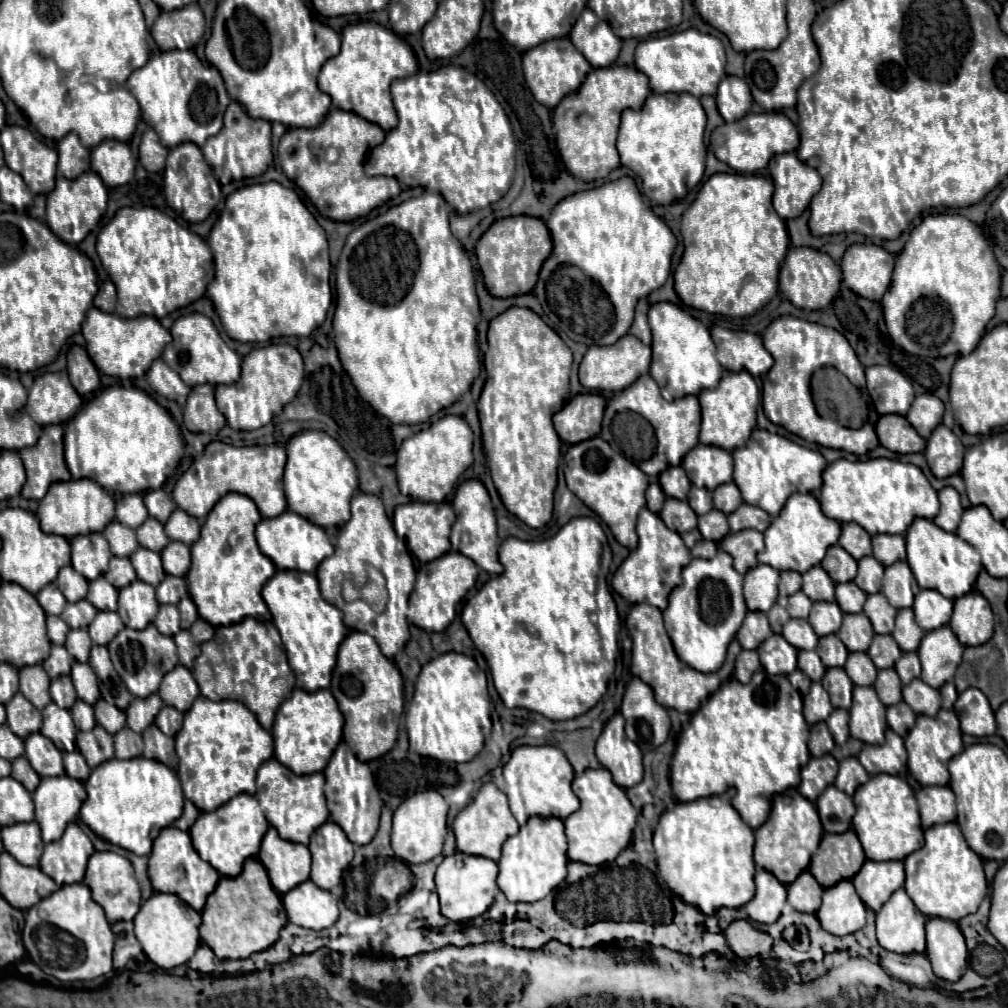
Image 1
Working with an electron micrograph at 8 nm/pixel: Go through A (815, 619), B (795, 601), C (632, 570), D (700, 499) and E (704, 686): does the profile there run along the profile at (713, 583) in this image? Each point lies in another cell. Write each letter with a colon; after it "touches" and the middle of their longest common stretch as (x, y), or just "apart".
A: apart
B: apart
C: touches (678, 586)
D: apart
E: touches (681, 660)

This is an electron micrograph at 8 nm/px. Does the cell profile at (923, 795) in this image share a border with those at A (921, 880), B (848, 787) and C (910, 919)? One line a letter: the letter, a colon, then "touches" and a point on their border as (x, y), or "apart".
A: touches (939, 824)
B: apart
C: apart

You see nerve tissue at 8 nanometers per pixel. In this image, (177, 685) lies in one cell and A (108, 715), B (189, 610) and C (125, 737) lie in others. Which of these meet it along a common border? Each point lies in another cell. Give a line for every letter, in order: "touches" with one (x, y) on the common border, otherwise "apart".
A: apart
B: apart
C: apart

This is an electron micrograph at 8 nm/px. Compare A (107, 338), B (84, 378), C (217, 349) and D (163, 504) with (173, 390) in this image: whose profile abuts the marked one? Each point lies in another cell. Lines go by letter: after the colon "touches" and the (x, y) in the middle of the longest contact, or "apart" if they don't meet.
A: touches (152, 364)
B: apart
C: touches (175, 372)
D: apart

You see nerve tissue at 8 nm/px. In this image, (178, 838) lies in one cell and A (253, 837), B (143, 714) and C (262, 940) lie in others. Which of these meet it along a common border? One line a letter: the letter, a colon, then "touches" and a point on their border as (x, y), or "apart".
A: touches (200, 856)
B: apart
C: touches (211, 893)

